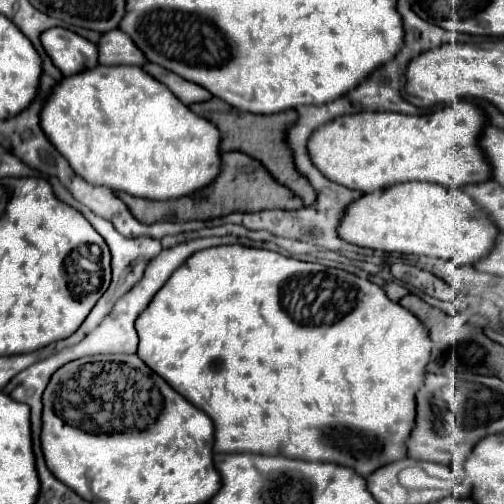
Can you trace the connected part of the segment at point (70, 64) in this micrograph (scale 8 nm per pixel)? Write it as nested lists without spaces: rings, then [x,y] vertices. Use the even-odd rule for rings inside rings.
[[[63,27],[45,29],[41,33],[41,45],[45,53],[51,57],[53,65],[65,77],[97,65],[97,45],[93,45],[91,41],[79,37],[69,29]]]

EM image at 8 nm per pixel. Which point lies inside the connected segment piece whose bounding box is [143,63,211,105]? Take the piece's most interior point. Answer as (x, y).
(189, 93)

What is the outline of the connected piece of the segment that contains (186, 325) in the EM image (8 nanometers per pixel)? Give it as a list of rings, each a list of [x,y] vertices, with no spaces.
[[[241,245],[203,249],[173,271],[173,275],[157,291],[155,299],[151,299],[145,311],[141,311],[135,327],[139,333],[137,355],[175,391],[185,395],[185,399],[189,399],[195,407],[199,407],[213,419],[215,453],[279,453],[283,457],[303,461],[329,461],[351,467],[363,477],[373,473],[377,467],[403,459],[407,455],[405,441],[413,429],[415,393],[423,383],[423,373],[431,359],[431,341],[427,337],[427,329],[413,313],[393,303],[379,285],[367,279],[319,263],[305,263],[291,257],[283,257],[267,249],[251,249]]]

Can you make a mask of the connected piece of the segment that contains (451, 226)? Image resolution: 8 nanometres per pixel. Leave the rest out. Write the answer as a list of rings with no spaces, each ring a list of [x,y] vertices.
[[[397,183],[397,187],[389,187],[389,191],[361,195],[341,217],[343,221],[337,233],[347,243],[381,251],[451,259],[455,265],[473,265],[483,259],[493,249],[499,235],[493,221],[487,219],[467,193],[449,191],[447,187],[431,183]]]

